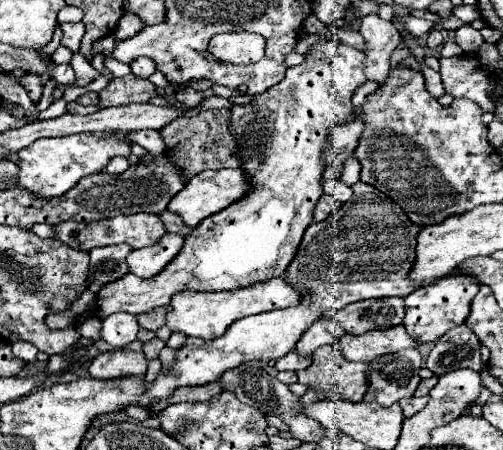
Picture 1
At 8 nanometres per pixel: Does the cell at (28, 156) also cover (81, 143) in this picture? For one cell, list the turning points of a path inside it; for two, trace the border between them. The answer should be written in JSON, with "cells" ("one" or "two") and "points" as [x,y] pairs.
{"cells":"one","points":[[55,154]]}

